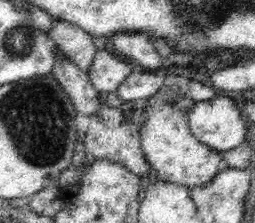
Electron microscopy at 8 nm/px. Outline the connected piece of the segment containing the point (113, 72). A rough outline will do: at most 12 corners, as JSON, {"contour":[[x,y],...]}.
{"contour":[[104,48],[87,70],[102,95],[117,91],[137,69],[132,62]]}

